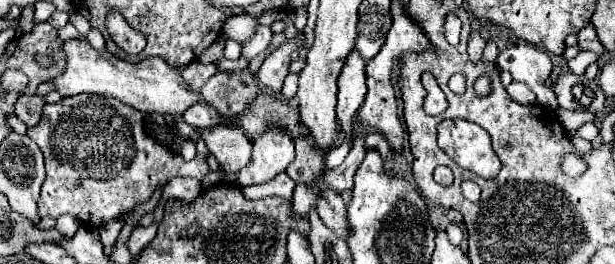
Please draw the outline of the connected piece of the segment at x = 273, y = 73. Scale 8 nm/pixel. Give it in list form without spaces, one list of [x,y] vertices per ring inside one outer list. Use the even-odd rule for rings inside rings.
[[[299,33],[297,41],[285,41],[281,47],[277,47],[259,67],[257,79],[261,85],[269,87],[273,93],[279,93],[283,87],[283,81],[289,73],[289,55],[299,49],[299,41],[303,41],[303,33]]]

